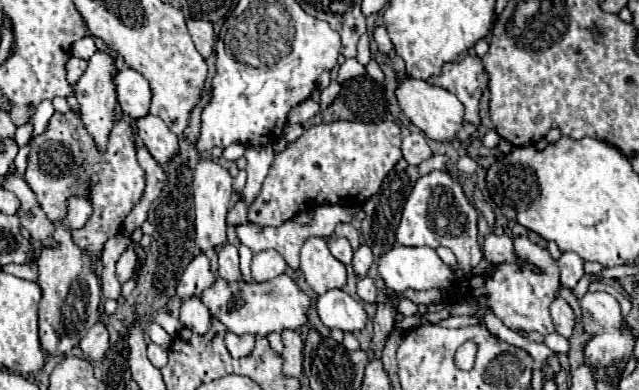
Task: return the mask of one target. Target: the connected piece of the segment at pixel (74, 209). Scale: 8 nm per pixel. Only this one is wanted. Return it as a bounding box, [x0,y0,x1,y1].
[37,194,101,354]

